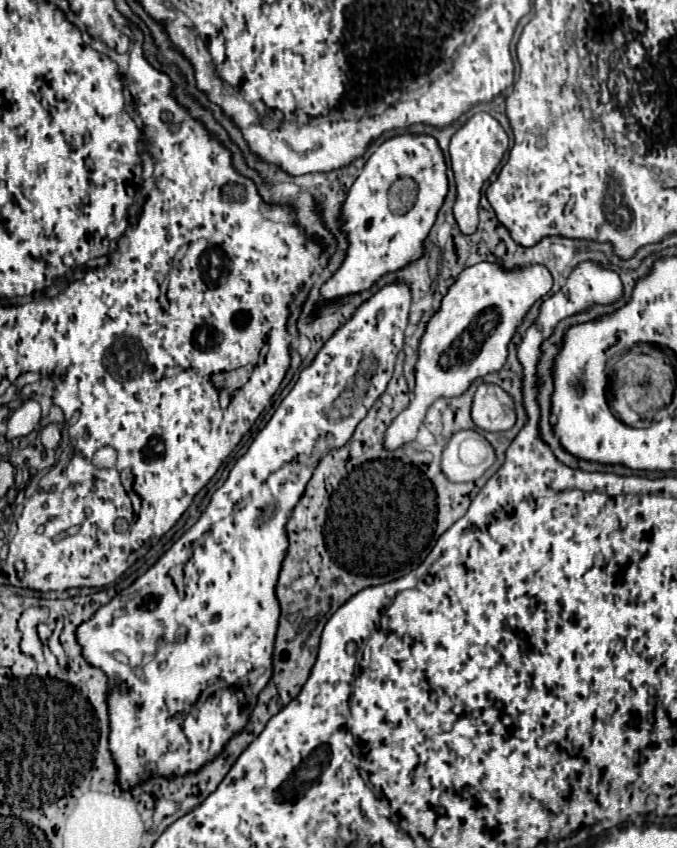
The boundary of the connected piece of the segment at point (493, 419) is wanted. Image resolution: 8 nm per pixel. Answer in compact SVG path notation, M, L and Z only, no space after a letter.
M480 384L472 402L472 420L488 432L502 432L514 426L512 398L496 384Z

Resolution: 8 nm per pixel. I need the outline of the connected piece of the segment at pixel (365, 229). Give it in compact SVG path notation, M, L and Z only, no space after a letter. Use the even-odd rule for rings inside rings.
M402 134L386 140L366 162L362 174L348 192L342 218L348 232L348 254L340 270L322 286L320 304L338 300L346 294L368 290L382 274L400 270L422 256L422 242L428 236L436 212L448 192L444 154L430 134ZM408 176L418 184L418 200L406 214L392 214L388 206L388 188L394 180Z

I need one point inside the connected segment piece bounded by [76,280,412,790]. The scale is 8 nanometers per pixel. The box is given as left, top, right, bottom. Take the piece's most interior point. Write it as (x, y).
(177, 699)

